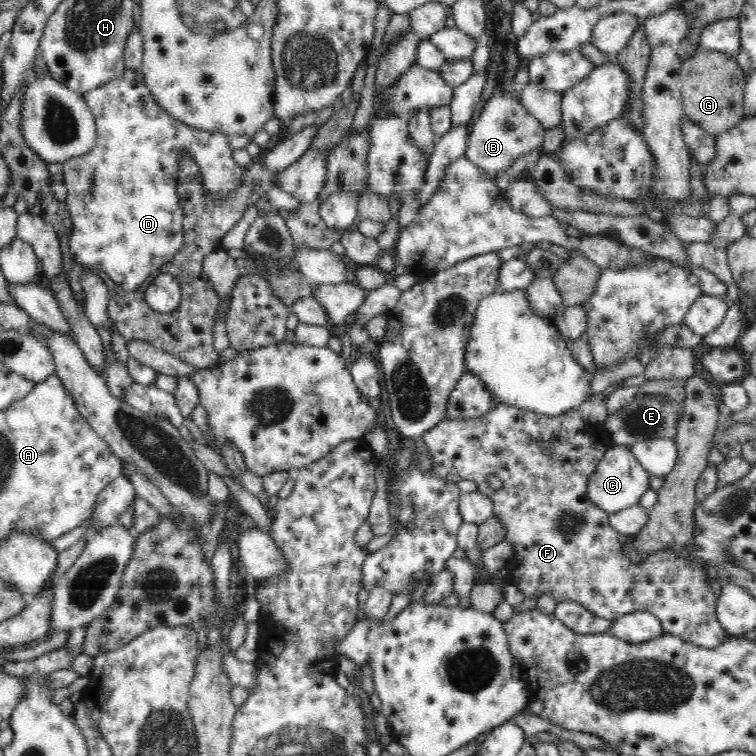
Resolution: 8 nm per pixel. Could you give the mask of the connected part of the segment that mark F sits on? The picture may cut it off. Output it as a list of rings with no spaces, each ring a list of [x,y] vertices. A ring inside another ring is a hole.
[[[495,405],[490,412],[484,414],[484,418],[480,419],[448,419],[442,420],[435,429],[424,434],[425,450],[430,454],[432,459],[432,473],[446,483],[458,483],[459,481],[473,481],[478,485],[478,491],[485,496],[488,496],[493,501],[492,511],[494,516],[500,518],[504,523],[506,534],[504,541],[514,545],[515,554],[511,562],[514,565],[514,570],[507,576],[511,582],[522,590],[524,596],[530,602],[546,592],[551,592],[556,602],[564,602],[565,600],[573,600],[580,603],[590,612],[606,618],[606,620],[616,620],[616,618],[624,617],[626,614],[638,613],[640,610],[653,614],[658,618],[664,630],[673,636],[679,637],[681,640],[691,642],[694,646],[701,646],[704,649],[717,648],[726,640],[726,631],[722,628],[721,623],[717,619],[716,604],[718,597],[710,588],[710,581],[706,579],[705,570],[694,569],[692,564],[689,564],[684,558],[677,556],[675,553],[668,554],[668,558],[656,558],[656,566],[648,566],[648,570],[632,570],[632,574],[628,574],[628,570],[624,570],[624,566],[620,566],[620,558],[616,558],[616,546],[620,546],[620,533],[616,531],[610,523],[608,523],[608,514],[603,510],[593,506],[588,499],[588,480],[590,475],[596,471],[597,465],[607,452],[606,446],[600,442],[598,444],[598,430],[595,424],[586,424],[580,416],[578,408],[568,410],[565,414],[560,414],[560,417],[548,417],[544,414],[532,413],[517,408],[517,406]],[[488,476],[498,476],[502,481],[502,488],[493,490],[487,484]]]

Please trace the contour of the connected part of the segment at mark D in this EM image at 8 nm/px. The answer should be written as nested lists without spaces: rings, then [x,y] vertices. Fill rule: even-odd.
[[[124,68],[124,74],[114,81],[110,82],[104,87],[96,88],[94,91],[90,91],[84,94],[85,104],[87,104],[88,109],[91,110],[93,114],[94,121],[96,123],[96,144],[95,148],[91,153],[84,154],[82,157],[73,159],[72,161],[67,161],[63,165],[63,184],[68,189],[65,203],[67,204],[67,209],[71,212],[72,217],[72,233],[69,236],[69,254],[73,258],[73,262],[82,266],[82,269],[100,270],[100,272],[106,272],[108,276],[121,288],[131,292],[138,289],[138,286],[158,268],[168,265],[168,262],[172,261],[172,258],[176,257],[176,254],[183,248],[184,244],[184,231],[183,231],[183,212],[180,206],[180,201],[177,193],[177,176],[179,173],[178,159],[180,153],[190,153],[192,159],[196,161],[198,167],[201,170],[201,180],[202,187],[207,189],[210,193],[216,193],[216,197],[225,198],[228,194],[231,194],[238,188],[243,182],[243,168],[237,163],[234,163],[232,159],[232,149],[228,143],[228,138],[225,134],[219,133],[208,133],[205,130],[195,130],[195,128],[189,128],[183,124],[183,122],[177,122],[175,118],[169,116],[167,112],[157,102],[155,98],[152,97],[152,93],[146,83],[144,83],[144,75],[142,75],[141,70],[128,70]]]

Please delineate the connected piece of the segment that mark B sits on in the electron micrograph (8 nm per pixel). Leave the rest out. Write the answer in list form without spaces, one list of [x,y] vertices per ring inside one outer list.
[[[516,87],[497,91],[485,104],[479,118],[472,122],[465,157],[489,176],[510,168],[517,158],[534,150],[539,151],[540,156],[546,155],[559,162],[557,151],[546,153],[542,150],[544,130],[540,122],[524,108]]]

